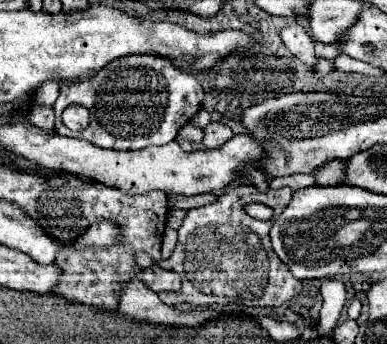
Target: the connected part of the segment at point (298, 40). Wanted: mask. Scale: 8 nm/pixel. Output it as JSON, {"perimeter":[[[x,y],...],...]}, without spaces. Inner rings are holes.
{"perimeter":[[[291,24],[287,28],[283,28],[281,32],[281,38],[283,38],[283,44],[305,64],[315,64],[317,58],[315,58],[315,52],[311,50],[311,38],[307,36],[305,28],[301,24]]]}

